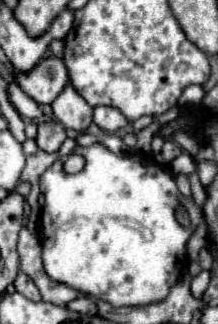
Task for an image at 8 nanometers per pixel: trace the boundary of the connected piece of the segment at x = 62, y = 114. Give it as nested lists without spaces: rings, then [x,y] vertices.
[[[72,82],[64,86],[60,96],[52,102],[52,112],[66,128],[82,132],[92,122],[92,106],[76,92]]]

